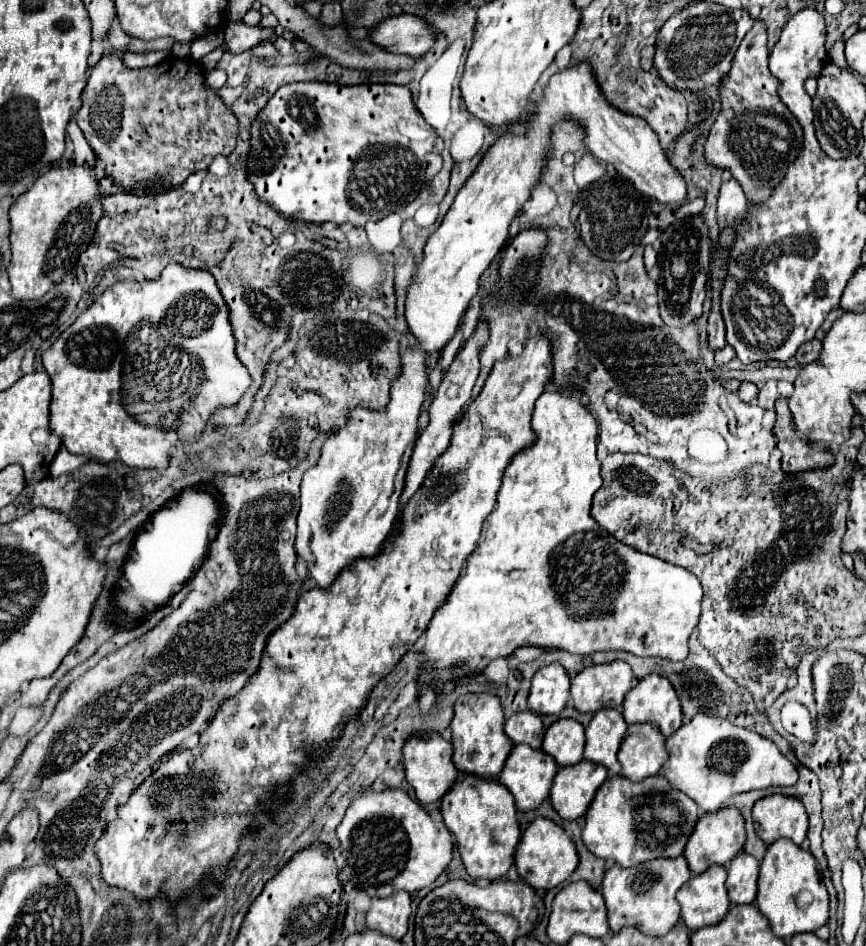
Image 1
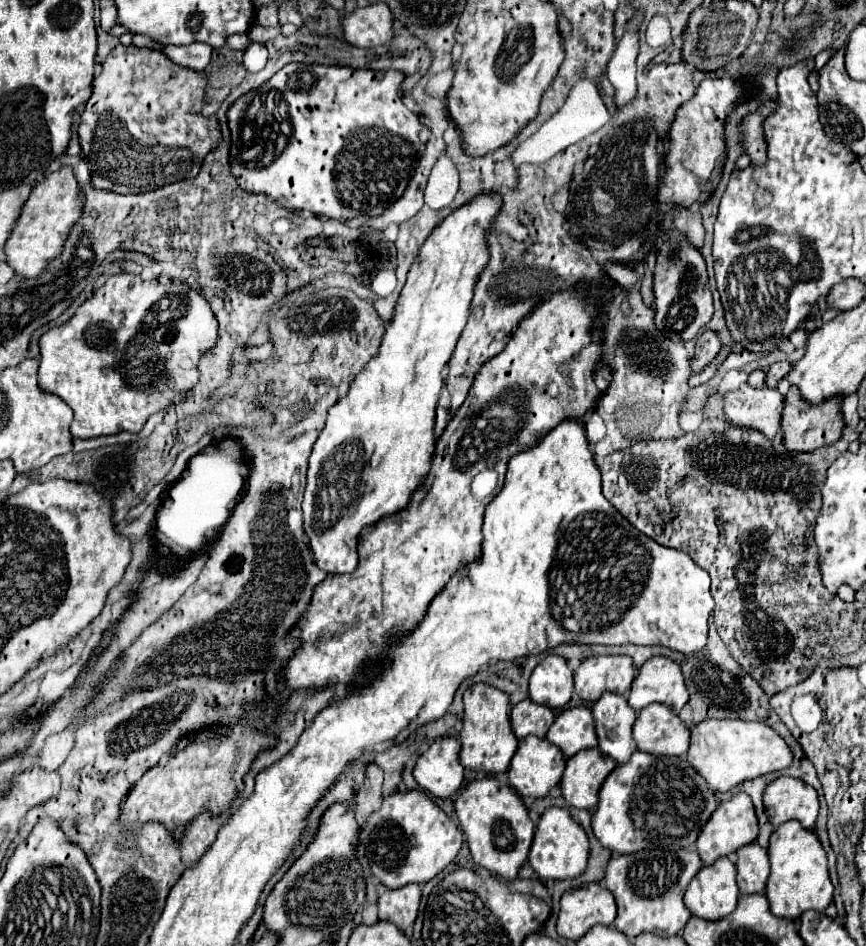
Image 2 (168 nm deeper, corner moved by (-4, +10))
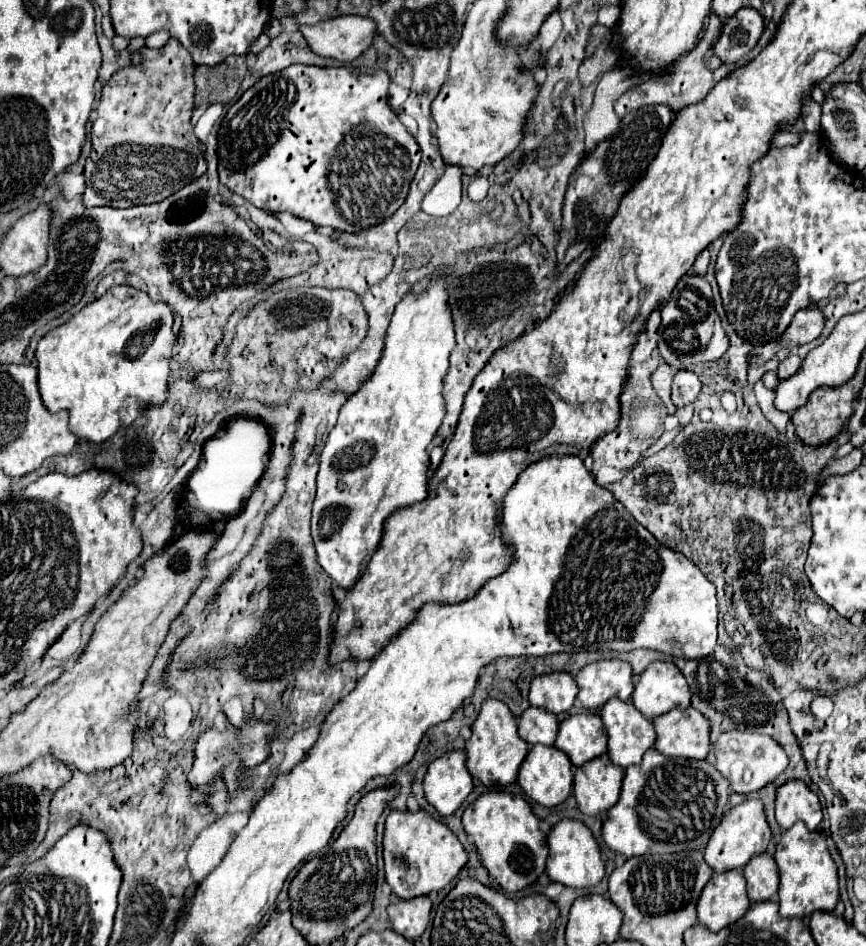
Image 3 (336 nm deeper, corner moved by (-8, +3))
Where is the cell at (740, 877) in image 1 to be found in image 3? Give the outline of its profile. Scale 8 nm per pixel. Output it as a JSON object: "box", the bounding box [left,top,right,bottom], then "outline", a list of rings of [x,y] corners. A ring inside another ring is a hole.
{"box":[744,854,778,902],"outline":[[[770,854],[754,856],[750,864],[744,868],[744,876],[748,880],[748,898],[752,902],[774,900],[778,892],[778,866]]]}

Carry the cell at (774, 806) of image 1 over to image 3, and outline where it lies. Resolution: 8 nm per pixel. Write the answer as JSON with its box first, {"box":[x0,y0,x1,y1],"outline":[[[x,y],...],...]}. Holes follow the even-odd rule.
{"box":[776,780,822,830],"outline":[[[788,780],[776,794],[776,820],[782,830],[794,826],[796,820],[804,820],[806,826],[814,830],[822,820],[818,796],[802,780]]]}

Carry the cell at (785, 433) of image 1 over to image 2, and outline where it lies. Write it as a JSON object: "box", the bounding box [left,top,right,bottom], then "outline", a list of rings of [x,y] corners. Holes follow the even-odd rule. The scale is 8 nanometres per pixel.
{"box":[782,387,844,451],"outline":[[[790,387],[782,411],[782,433],[788,451],[814,451],[818,447],[834,445],[842,437],[842,429],[844,429],[844,421],[840,413],[840,399],[832,399],[818,407],[808,407],[806,401],[800,399],[798,389]]]}

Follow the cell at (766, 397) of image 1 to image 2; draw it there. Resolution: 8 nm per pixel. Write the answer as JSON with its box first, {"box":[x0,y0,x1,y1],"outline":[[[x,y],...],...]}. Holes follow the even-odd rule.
{"box":[766,361,790,389],"outline":[[[778,361],[778,363],[774,363],[774,365],[768,369],[768,373],[766,373],[766,387],[776,389],[778,381],[780,381],[780,379],[784,379],[788,371],[790,371],[788,361]]]}

